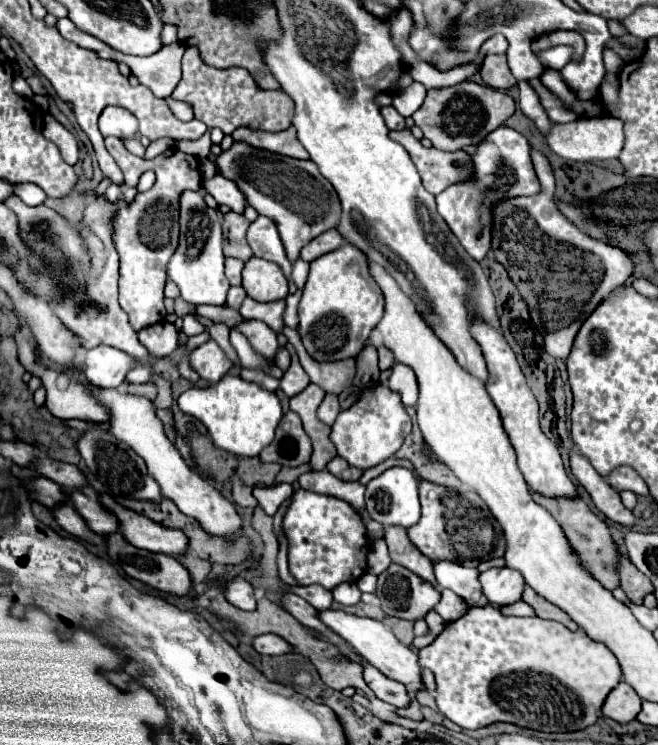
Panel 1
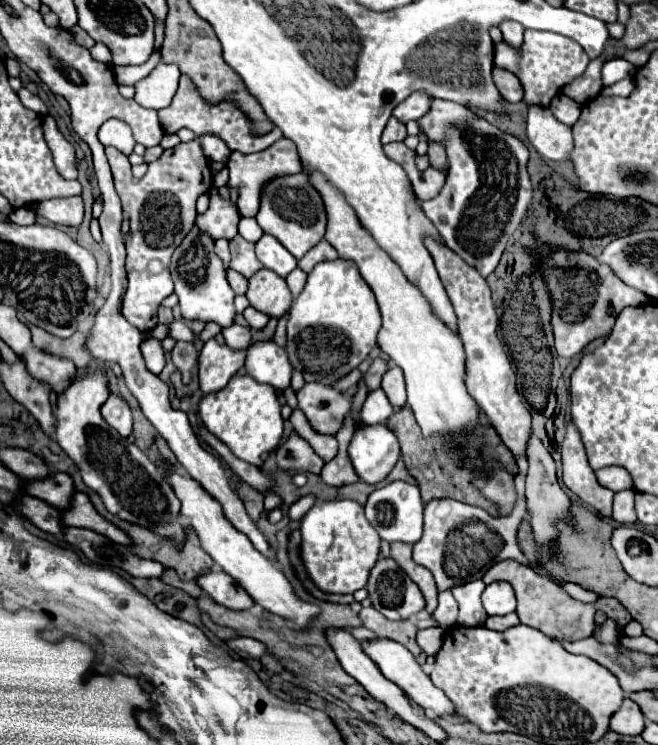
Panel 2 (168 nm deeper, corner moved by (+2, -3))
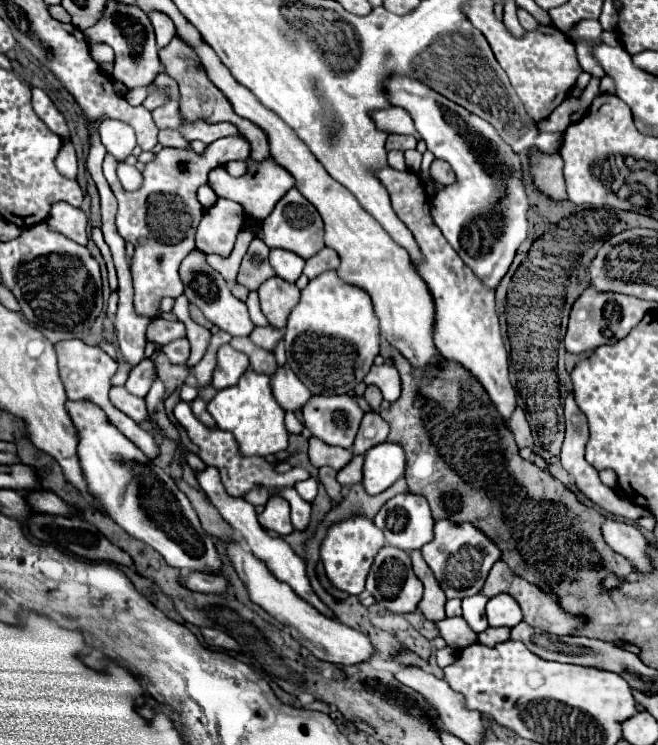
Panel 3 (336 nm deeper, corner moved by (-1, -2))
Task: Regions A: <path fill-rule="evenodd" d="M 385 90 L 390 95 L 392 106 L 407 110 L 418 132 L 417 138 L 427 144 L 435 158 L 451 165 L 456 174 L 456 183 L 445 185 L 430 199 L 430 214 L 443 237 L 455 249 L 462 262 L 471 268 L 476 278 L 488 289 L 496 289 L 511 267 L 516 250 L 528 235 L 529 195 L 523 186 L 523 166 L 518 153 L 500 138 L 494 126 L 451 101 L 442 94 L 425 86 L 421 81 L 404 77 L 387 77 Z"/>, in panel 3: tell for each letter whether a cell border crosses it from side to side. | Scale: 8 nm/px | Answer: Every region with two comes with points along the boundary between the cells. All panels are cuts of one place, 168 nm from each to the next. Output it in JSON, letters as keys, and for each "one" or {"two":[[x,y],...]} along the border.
{"A":"one"}

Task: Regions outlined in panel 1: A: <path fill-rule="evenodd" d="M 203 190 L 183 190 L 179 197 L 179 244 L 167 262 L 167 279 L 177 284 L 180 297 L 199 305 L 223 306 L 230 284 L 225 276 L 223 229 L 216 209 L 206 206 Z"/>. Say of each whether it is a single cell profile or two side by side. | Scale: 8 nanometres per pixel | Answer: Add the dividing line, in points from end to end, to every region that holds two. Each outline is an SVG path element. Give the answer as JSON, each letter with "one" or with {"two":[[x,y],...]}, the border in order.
{"A":"one"}

